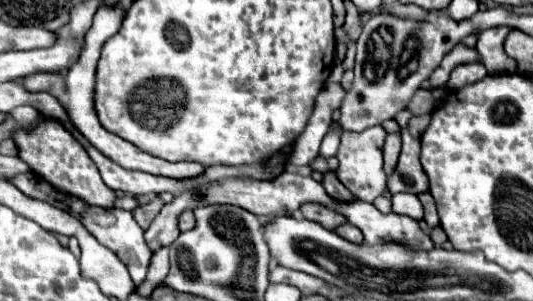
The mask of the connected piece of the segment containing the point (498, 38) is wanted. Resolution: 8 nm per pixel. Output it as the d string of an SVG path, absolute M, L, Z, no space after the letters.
M501 26L501 28L483 30L479 34L477 52L489 74L515 74L515 70L517 70L517 62L511 60L503 50L503 42L505 42L505 36L509 34L509 30L511 28Z

